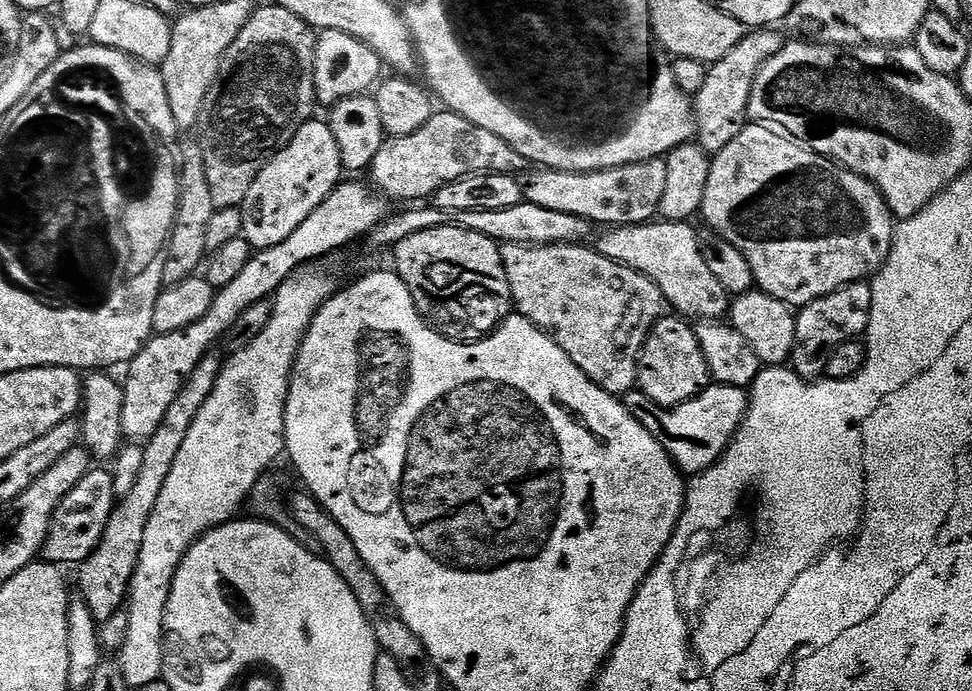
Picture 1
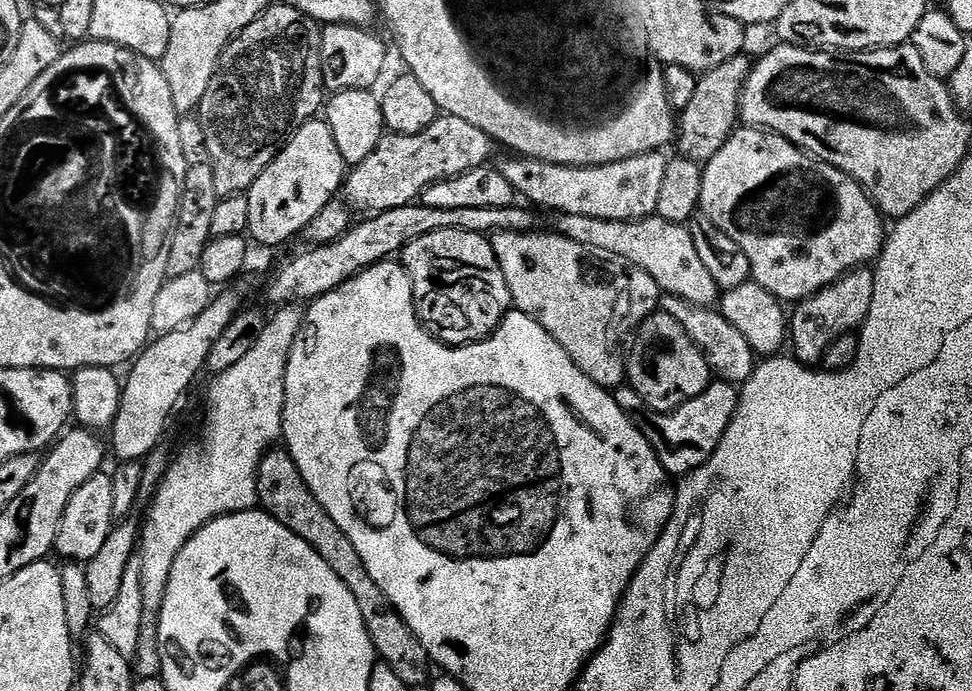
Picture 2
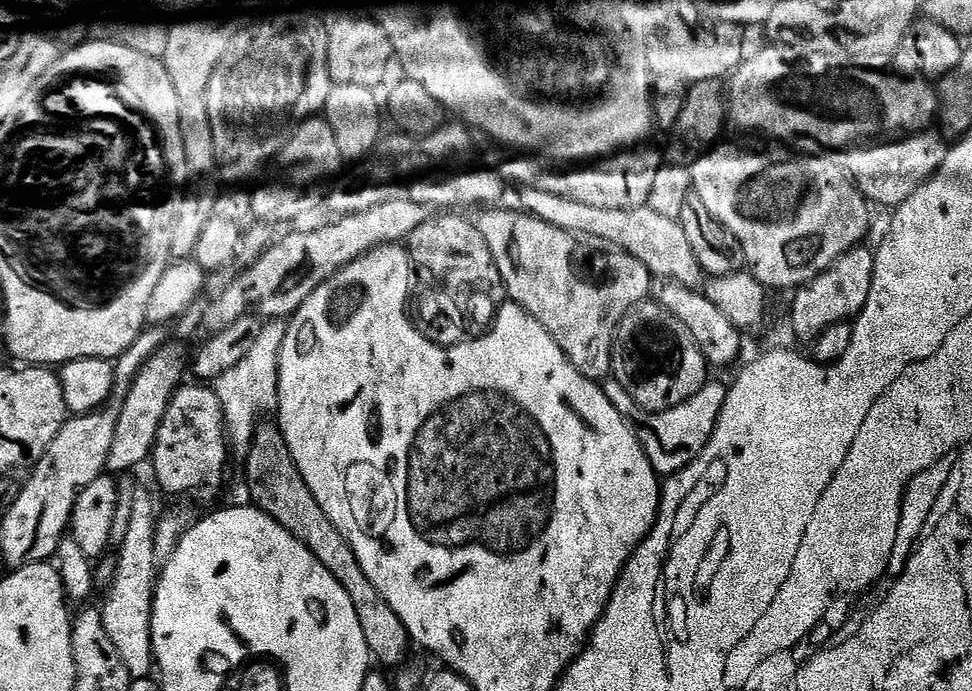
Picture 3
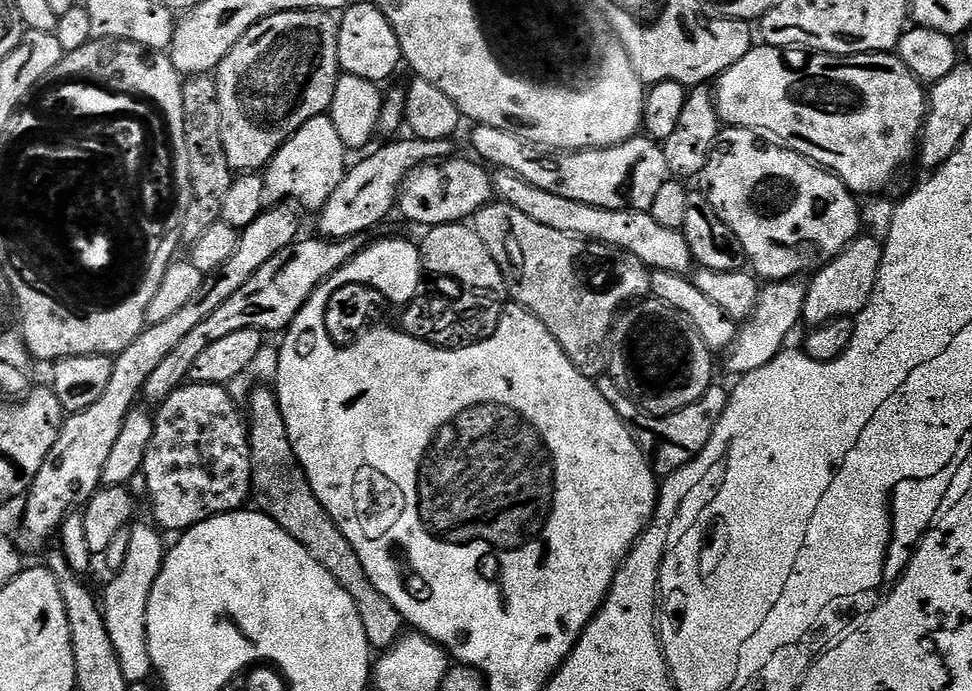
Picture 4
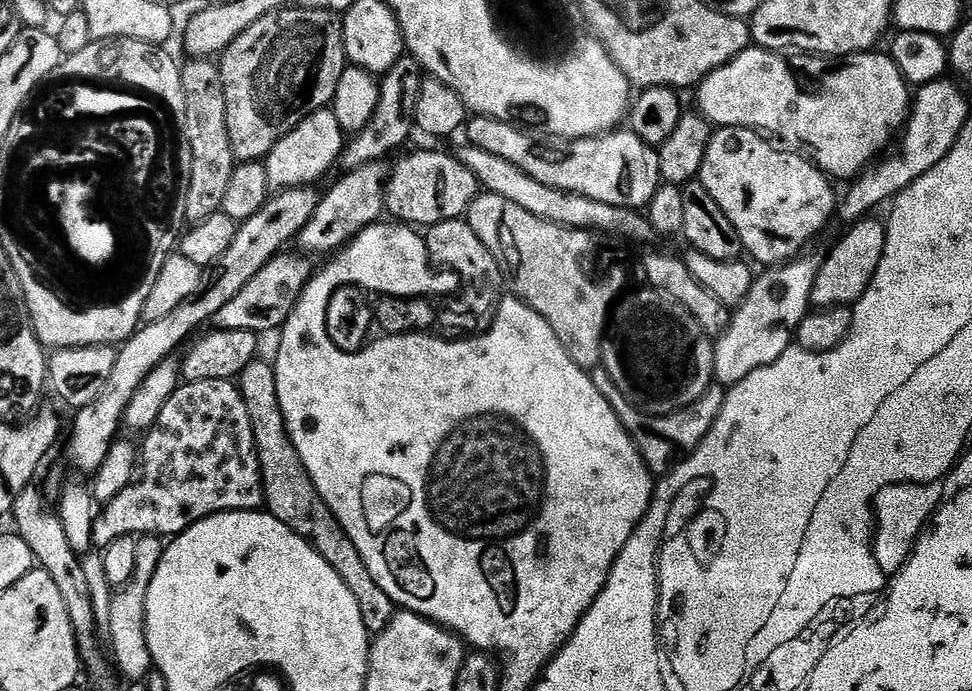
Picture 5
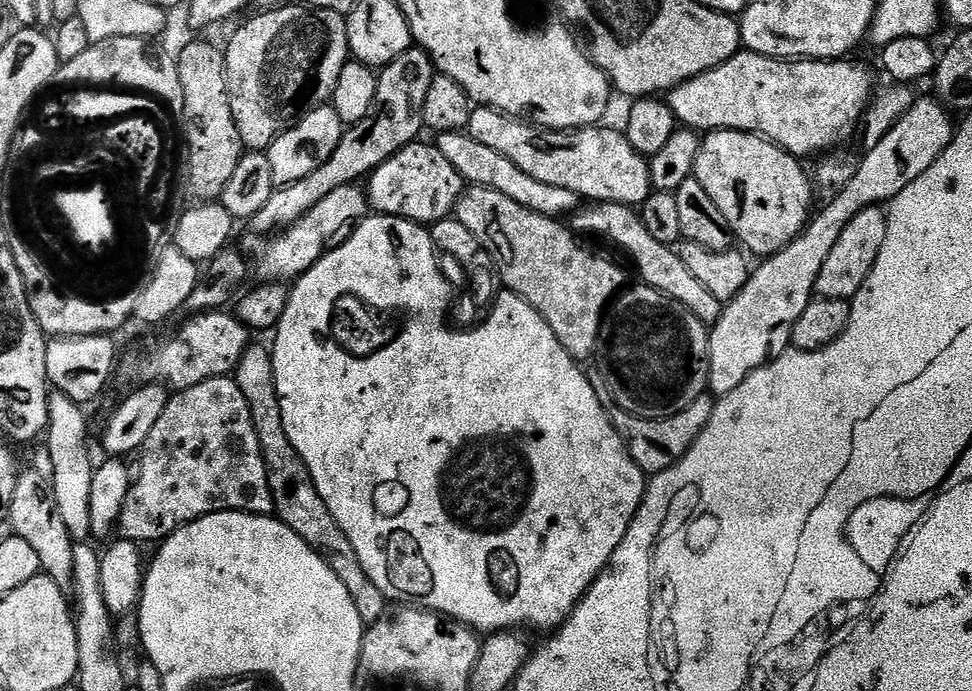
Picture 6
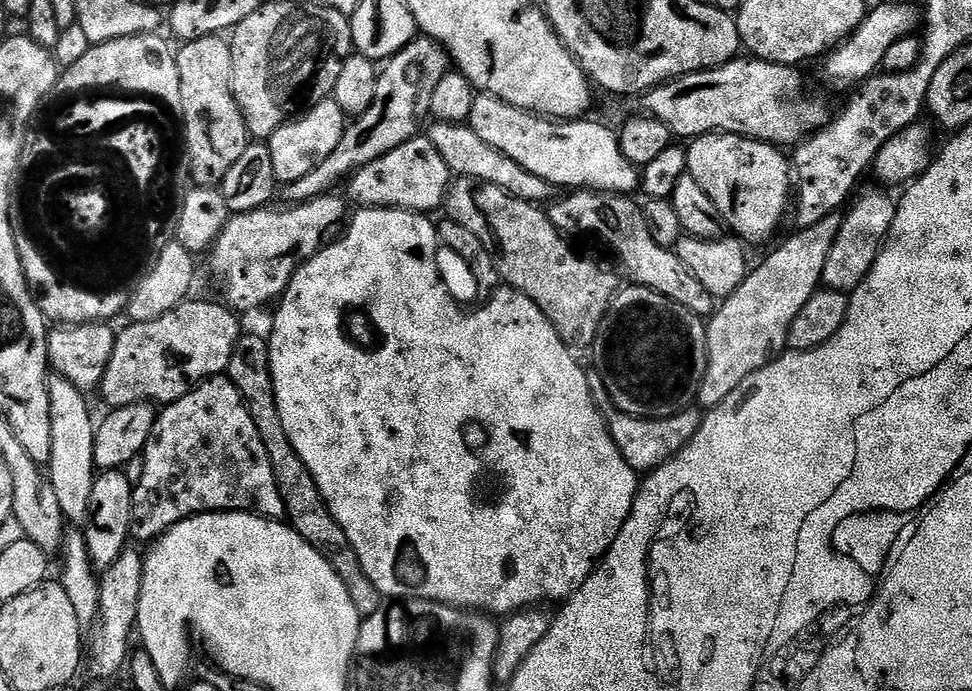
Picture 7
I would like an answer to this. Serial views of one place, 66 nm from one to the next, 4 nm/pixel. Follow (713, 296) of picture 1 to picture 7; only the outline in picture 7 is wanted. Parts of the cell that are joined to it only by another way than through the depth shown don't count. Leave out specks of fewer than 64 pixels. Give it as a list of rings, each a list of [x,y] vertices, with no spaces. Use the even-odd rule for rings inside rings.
[[[439,122],[431,125],[433,128],[426,132],[429,142],[442,154],[442,159],[446,161],[446,166],[457,177],[469,176],[472,180],[478,180],[482,184],[498,186],[506,194],[510,194],[519,200],[525,200],[537,206],[547,205],[549,202],[557,199],[558,189],[556,185],[546,182],[546,178],[538,178],[538,174],[530,174],[530,170],[522,170],[518,162],[506,158],[494,146],[486,146],[478,134],[463,124],[441,124]]]

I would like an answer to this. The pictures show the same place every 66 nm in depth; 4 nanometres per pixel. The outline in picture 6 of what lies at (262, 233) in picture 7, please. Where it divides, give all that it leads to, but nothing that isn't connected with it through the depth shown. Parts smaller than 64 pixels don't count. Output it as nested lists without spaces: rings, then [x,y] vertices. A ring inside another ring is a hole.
[[[356,184],[342,186],[342,190],[334,190],[318,206],[314,206],[298,222],[285,228],[271,238],[256,238],[249,248],[250,268],[260,282],[292,282],[310,270],[341,238],[347,237],[354,225],[369,215],[368,198],[363,187]]]

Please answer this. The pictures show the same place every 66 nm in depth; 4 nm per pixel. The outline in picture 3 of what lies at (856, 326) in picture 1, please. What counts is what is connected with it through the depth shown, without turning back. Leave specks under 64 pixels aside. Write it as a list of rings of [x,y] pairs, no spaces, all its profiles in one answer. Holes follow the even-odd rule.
[[[868,246],[852,248],[820,276],[802,288],[795,289],[792,300],[792,332],[807,346],[812,346],[826,330],[839,323],[855,321],[864,311],[874,282],[876,253]]]

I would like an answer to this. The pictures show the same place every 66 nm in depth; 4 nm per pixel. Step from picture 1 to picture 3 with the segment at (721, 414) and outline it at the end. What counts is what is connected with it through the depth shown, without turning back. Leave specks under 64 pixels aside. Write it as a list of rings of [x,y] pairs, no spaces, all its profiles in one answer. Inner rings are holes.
[[[616,379],[603,381],[602,387],[606,398],[610,398],[618,414],[622,414],[636,431],[644,453],[650,458],[656,475],[661,478],[675,476],[683,468],[690,466],[690,462],[699,458],[714,434],[728,397],[728,388],[725,385],[709,382],[702,390],[698,390],[698,394],[694,394],[694,398],[682,402],[682,406],[674,406],[665,412],[647,412],[645,408],[638,406],[638,402],[634,402],[634,398],[630,398],[630,394],[626,394],[626,390]]]

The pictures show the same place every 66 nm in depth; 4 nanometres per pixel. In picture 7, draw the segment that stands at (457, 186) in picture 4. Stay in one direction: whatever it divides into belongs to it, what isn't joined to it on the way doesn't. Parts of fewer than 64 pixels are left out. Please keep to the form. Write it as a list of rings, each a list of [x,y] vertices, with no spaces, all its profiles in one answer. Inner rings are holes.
[[[417,134],[413,140],[390,150],[390,154],[382,154],[382,158],[374,158],[374,162],[352,173],[346,184],[347,199],[352,199],[360,208],[401,208],[407,212],[432,214],[435,208],[445,207],[448,185],[453,179],[454,173],[446,166],[442,154],[434,150],[427,135]]]

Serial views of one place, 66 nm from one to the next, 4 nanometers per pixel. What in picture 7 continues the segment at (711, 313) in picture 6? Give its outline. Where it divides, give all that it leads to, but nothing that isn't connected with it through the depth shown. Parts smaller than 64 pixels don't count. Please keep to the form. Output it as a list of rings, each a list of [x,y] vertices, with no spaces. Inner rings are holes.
[[[572,190],[551,201],[547,205],[548,221],[561,233],[593,232],[601,236],[610,247],[616,251],[624,272],[633,285],[649,288],[682,306],[697,318],[711,317],[716,311],[717,301],[704,286],[682,266],[675,251],[658,246],[650,232],[646,230],[646,222],[642,218],[642,207],[635,204],[632,198],[615,192],[590,192],[587,190]],[[564,196],[564,197],[563,197]],[[704,316],[704,317],[703,317]]]

